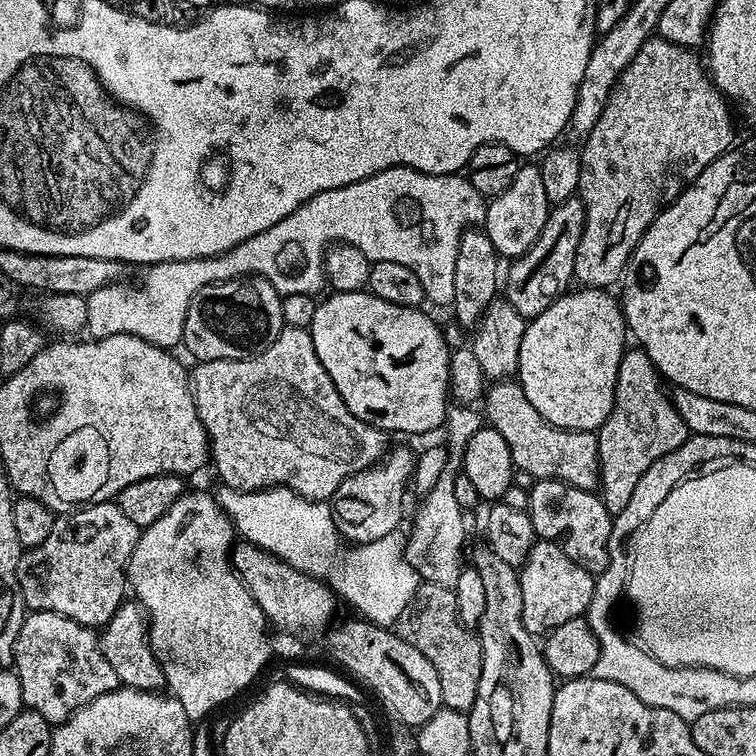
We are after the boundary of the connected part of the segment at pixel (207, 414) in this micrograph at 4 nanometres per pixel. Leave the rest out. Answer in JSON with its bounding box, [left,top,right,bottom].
[190,326,385,502]

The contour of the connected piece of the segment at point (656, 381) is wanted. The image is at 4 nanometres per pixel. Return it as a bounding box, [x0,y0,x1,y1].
[596,347,689,517]

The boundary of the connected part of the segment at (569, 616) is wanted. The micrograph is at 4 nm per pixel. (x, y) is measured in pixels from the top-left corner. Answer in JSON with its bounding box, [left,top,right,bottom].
[518,539,594,637]

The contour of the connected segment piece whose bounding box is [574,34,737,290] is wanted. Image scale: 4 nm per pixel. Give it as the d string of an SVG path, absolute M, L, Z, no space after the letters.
M659 34L653 35L634 54L630 66L626 66L614 86L606 110L602 110L598 122L583 137L584 148L579 149L582 174L578 195L584 204L584 229L574 254L574 277L581 280L583 287L608 290L613 287L611 284L619 285L638 242L661 210L675 202L702 170L733 147L737 139L732 125L733 109L717 90L705 61L696 54L693 49L664 40Z

